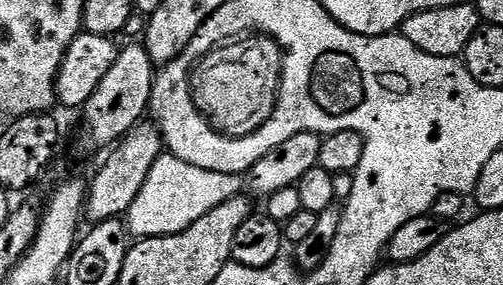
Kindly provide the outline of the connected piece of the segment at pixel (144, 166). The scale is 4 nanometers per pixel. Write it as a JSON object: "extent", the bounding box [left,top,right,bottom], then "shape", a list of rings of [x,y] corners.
{"extent":[84,120,165,224],"shape":[[[152,120],[139,121],[107,151],[108,159],[97,168],[92,182],[90,178],[87,183],[84,218],[92,224],[111,218],[123,219],[130,204],[134,204],[138,192],[142,192],[142,184],[146,184],[146,176],[150,176],[150,168],[154,168],[154,164],[165,150],[164,135],[160,133],[159,125]]]}

